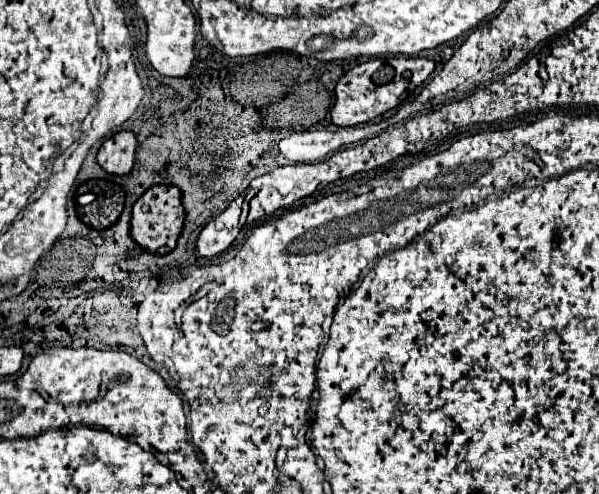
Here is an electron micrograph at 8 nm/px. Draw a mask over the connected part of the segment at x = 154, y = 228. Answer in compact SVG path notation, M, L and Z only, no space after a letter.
M153 185L147 189L133 205L133 217L131 217L131 239L149 253L155 255L167 255L175 249L177 237L181 233L185 219L185 211L181 205L181 191L177 187L167 185Z

